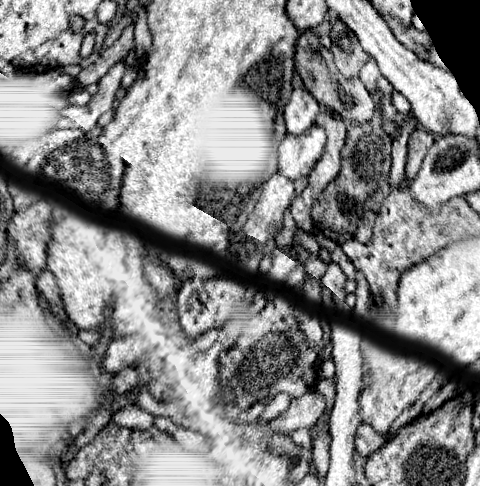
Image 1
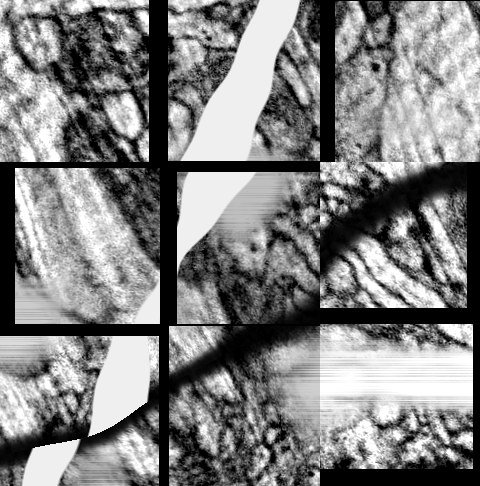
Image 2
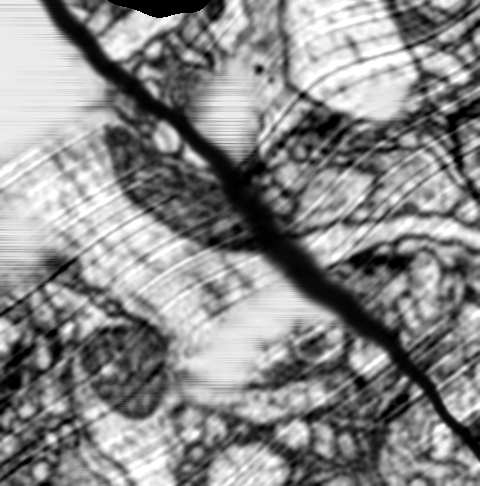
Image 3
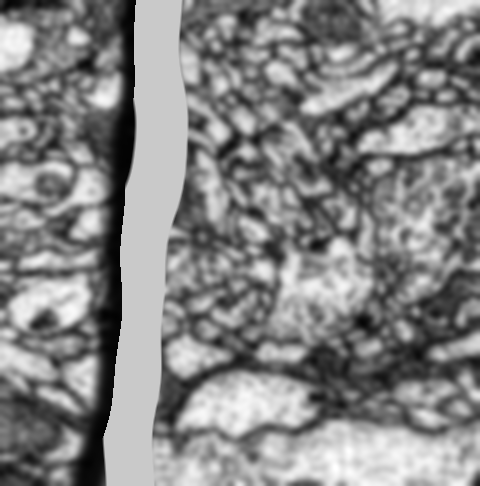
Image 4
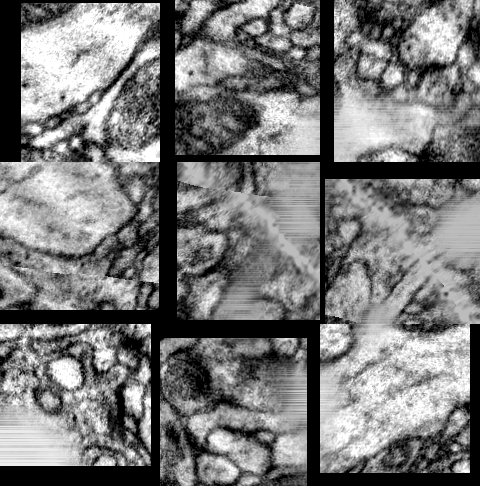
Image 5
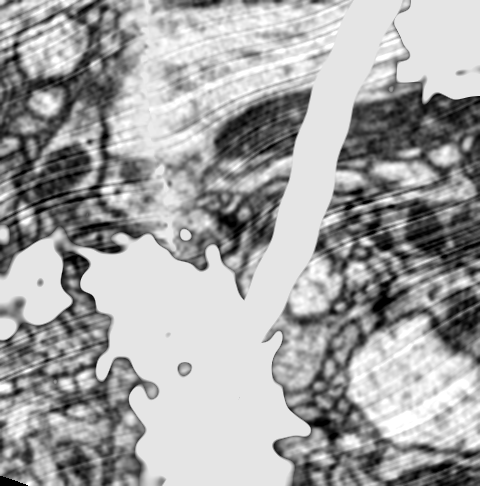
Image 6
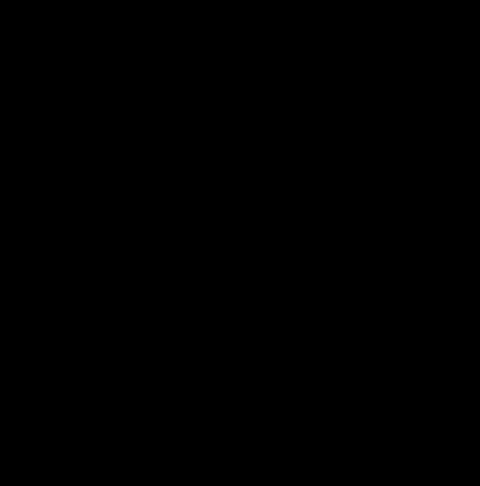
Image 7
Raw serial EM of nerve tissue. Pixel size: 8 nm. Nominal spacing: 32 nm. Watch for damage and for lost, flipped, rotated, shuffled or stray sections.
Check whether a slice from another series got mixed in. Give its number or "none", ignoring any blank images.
4

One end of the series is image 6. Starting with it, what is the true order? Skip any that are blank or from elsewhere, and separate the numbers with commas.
6, 3, 1, 5, 2

